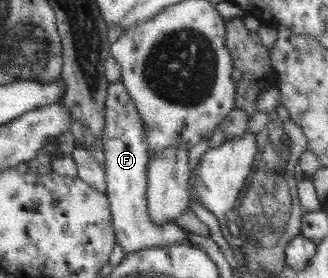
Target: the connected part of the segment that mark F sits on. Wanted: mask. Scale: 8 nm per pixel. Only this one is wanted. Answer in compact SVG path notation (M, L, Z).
M121 79L108 83L105 99L105 126L100 138L105 150L105 194L111 209L111 226L116 242L119 242L123 252L128 254L151 247L183 244L192 245L188 234L181 226L170 223L157 226L151 222L147 214L147 172L148 172L148 144L146 130L135 103L129 96Z

